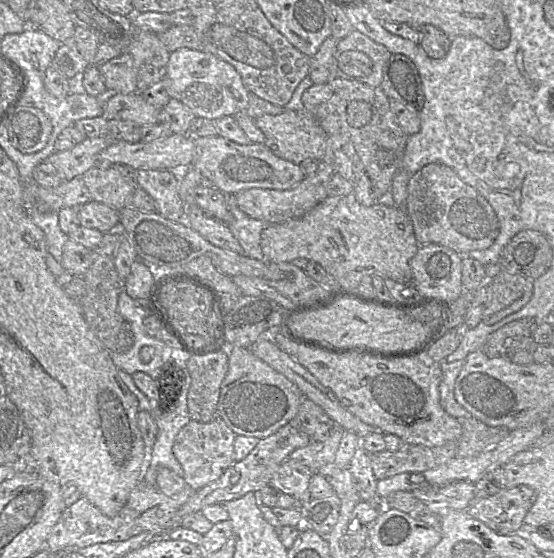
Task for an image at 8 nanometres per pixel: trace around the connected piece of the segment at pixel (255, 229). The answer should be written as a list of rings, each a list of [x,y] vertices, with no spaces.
[[[228,196],[228,206],[232,214],[232,222],[227,225],[242,247],[242,255],[263,260],[260,246],[261,233],[272,224],[250,218],[244,214],[238,208],[233,196]]]

